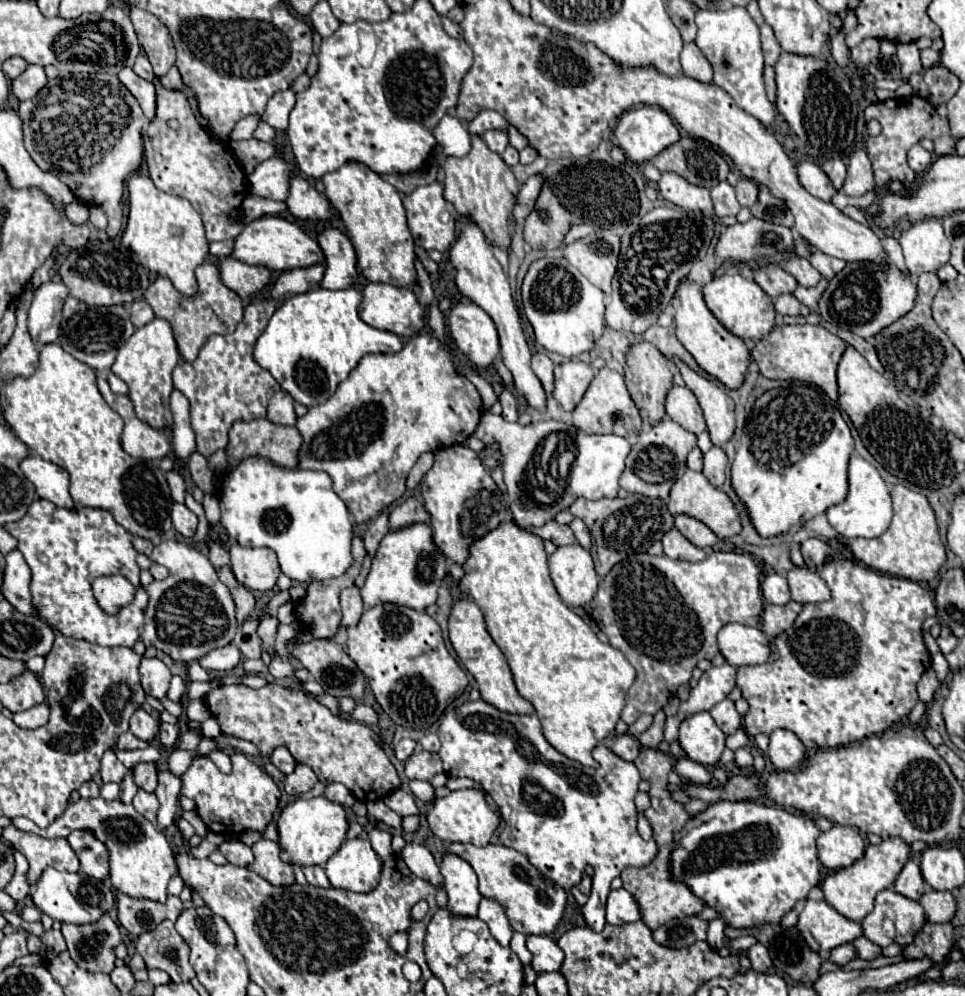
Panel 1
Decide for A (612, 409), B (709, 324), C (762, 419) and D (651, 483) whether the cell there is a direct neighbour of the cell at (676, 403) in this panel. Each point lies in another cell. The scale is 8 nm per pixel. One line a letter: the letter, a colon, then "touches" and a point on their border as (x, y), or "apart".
A: apart
B: apart
C: apart
D: touches (681, 425)

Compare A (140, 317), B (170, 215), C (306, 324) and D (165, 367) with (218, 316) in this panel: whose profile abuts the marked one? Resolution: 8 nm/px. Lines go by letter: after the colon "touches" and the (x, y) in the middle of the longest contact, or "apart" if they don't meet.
A: touches (150, 306)
B: touches (177, 289)
C: apart
D: touches (172, 334)

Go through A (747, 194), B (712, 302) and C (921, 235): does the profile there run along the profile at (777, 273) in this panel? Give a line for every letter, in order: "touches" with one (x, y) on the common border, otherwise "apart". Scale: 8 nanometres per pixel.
A: apart
B: touches (761, 288)
C: apart

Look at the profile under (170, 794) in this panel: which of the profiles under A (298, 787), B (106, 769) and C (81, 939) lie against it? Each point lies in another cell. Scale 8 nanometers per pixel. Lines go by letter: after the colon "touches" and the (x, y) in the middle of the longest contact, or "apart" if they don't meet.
A: apart
B: apart
C: apart

